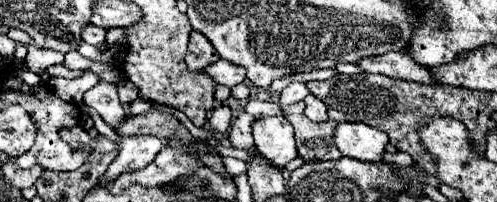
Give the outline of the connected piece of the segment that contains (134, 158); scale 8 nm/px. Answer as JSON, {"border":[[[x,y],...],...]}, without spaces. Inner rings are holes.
{"border":[[[124,136],[120,142],[120,152],[108,166],[98,184],[110,184],[124,172],[136,172],[148,166],[154,156],[168,144],[166,138],[156,136]]]}

